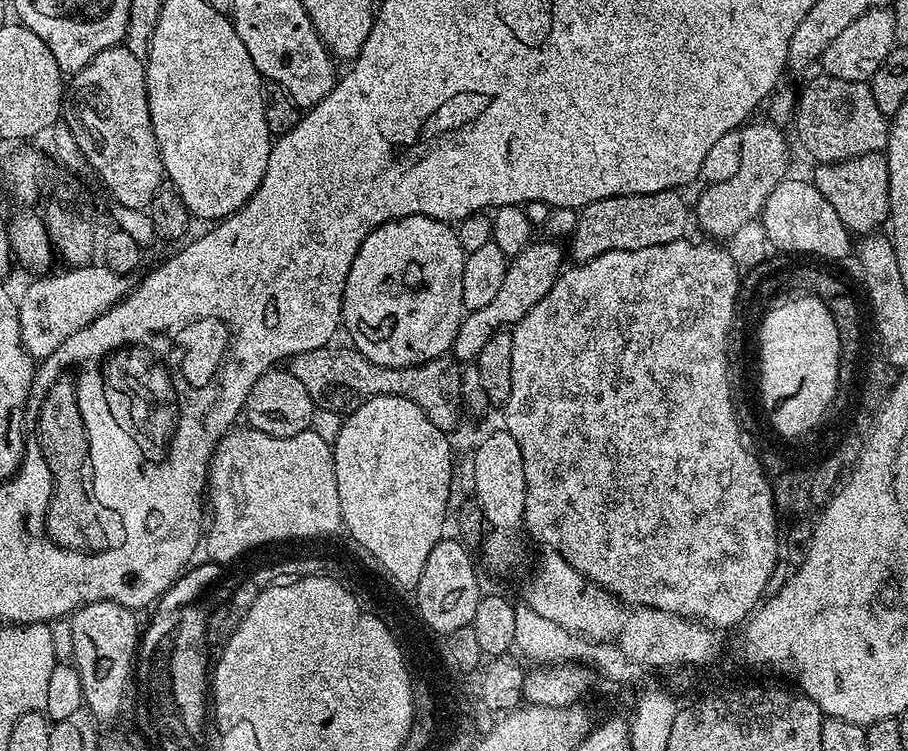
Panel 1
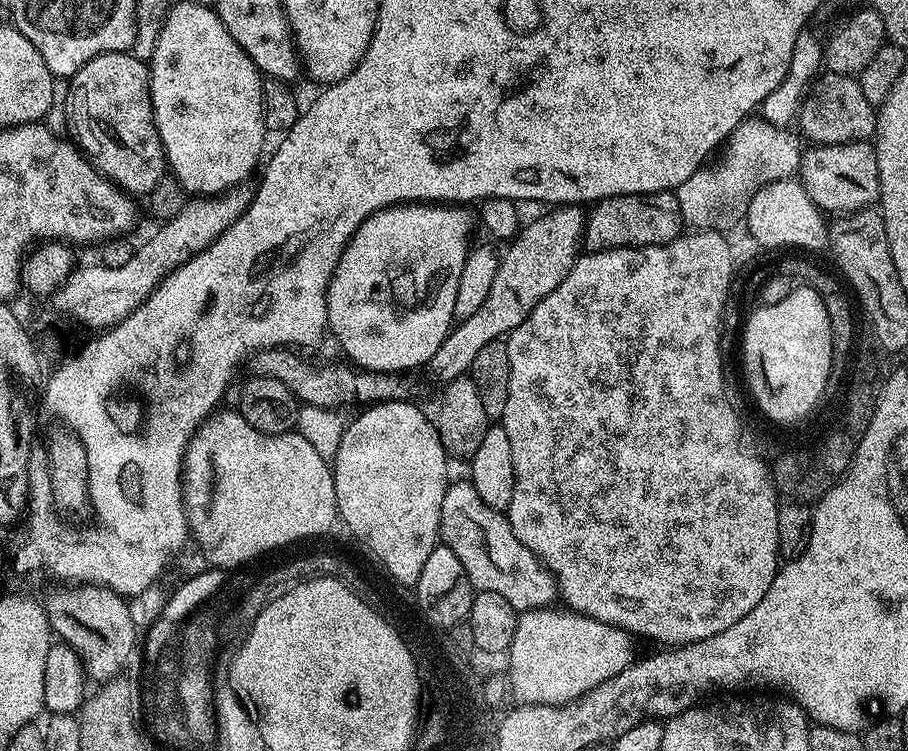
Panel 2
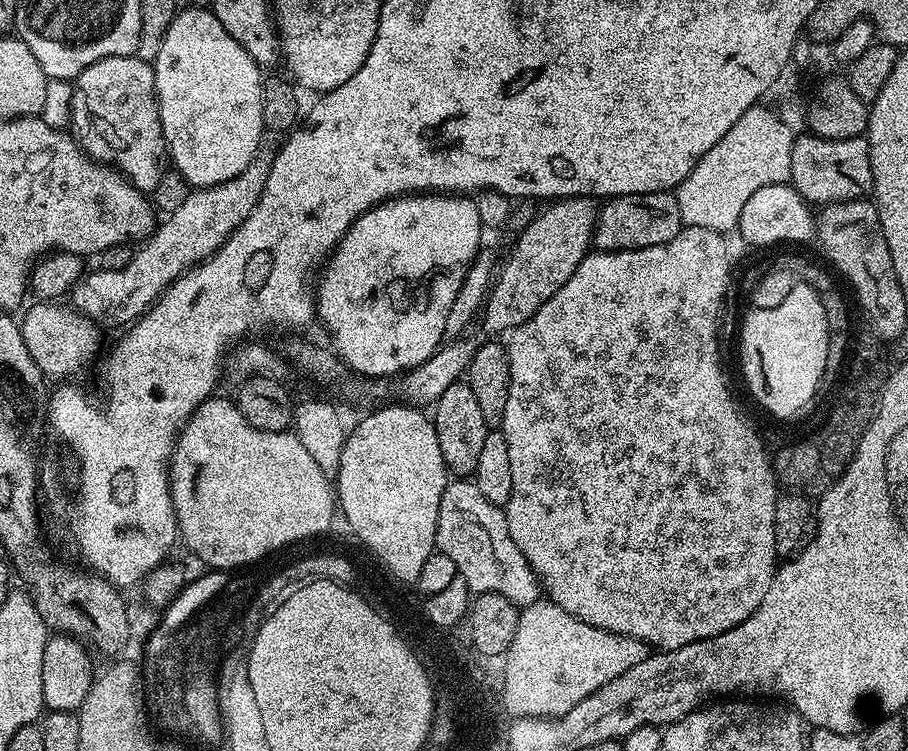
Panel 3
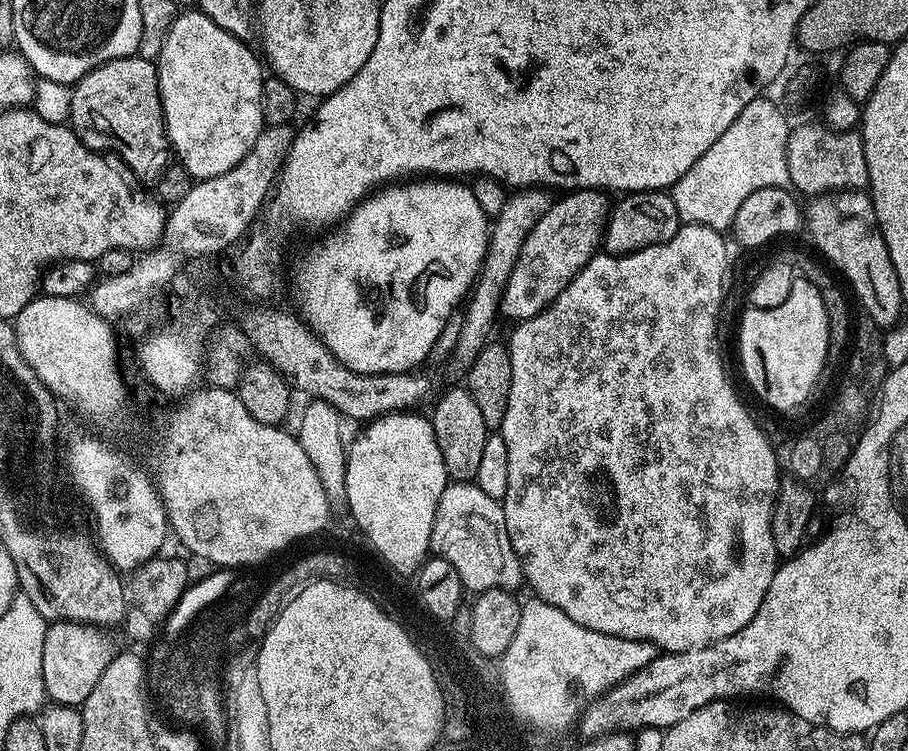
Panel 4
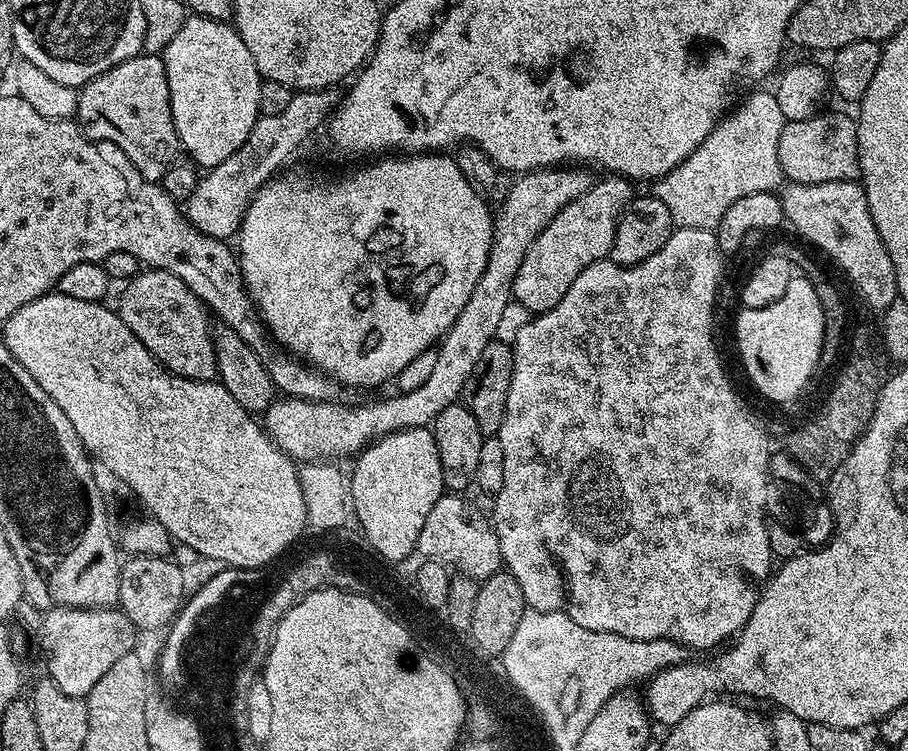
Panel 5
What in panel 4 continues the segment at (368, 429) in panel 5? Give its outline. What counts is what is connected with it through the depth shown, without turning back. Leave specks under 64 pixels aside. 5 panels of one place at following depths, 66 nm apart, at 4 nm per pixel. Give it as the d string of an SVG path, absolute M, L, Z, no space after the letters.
M533 186L513 191L508 197L506 206L502 206L502 214L494 217L488 234L488 249L480 267L480 275L476 277L472 291L466 300L462 315L462 332L458 334L458 342L454 351L454 360L463 366L470 366L478 358L480 351L490 343L488 336L496 324L496 316L501 315L500 299L504 297L506 282L510 282L510 274L514 270L514 262L518 262L518 254L522 254L522 242L538 226L538 218L546 214L552 205L553 197L543 187Z

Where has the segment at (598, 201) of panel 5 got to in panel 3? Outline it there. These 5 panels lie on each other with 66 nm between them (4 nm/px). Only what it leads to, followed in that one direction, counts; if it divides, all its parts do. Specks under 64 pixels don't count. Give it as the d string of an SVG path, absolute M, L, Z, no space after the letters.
M570 196L557 199L541 216L536 216L520 232L516 245L512 248L512 254L504 264L504 269L499 269L495 277L494 285L491 287L486 303L482 308L484 316L484 328L488 332L511 333L524 320L529 320L547 300L554 298L558 290L578 270L578 266L589 255L594 244L596 234L596 217L598 215L598 204L595 199L586 196Z

